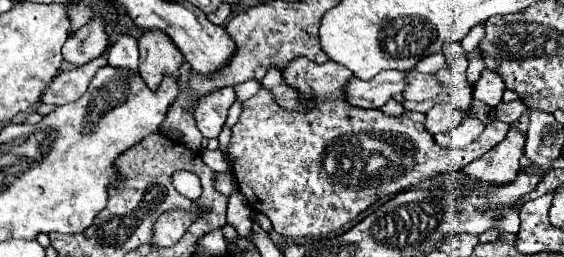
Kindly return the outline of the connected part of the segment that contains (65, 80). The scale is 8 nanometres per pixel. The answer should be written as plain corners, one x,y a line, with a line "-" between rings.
97,58
95,62
89,62
87,66
81,68
73,68
73,70
65,70
61,72
57,78
51,80
51,84
45,88
41,102
43,104
53,104
53,106
61,106
61,104
69,104
79,100
85,92
89,82
93,80
95,72
107,64
107,58

